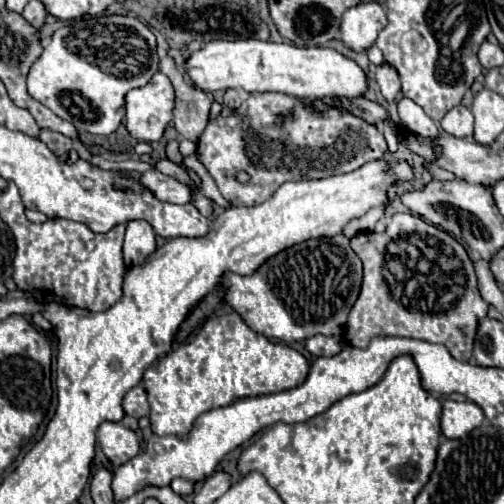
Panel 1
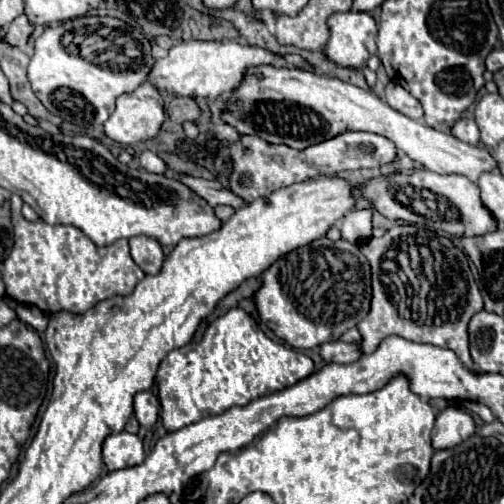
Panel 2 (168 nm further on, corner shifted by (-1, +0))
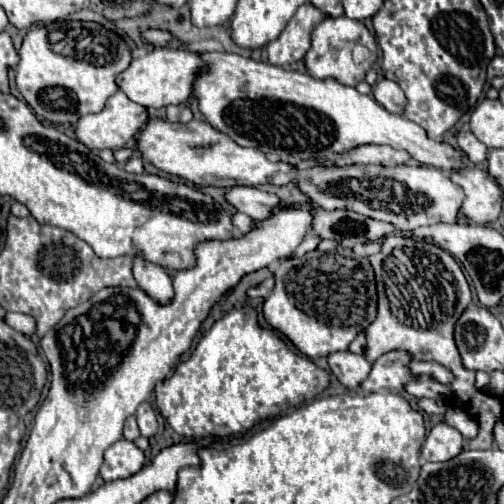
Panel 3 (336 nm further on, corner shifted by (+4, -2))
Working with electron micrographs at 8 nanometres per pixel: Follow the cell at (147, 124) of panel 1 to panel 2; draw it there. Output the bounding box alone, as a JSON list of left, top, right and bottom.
[105,82,165,144]

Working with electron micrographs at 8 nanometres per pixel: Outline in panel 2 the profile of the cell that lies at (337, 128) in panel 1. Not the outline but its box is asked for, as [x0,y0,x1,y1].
[227,130,397,204]

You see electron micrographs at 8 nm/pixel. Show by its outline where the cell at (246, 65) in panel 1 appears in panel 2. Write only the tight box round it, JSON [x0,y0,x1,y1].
[149,40,313,98]

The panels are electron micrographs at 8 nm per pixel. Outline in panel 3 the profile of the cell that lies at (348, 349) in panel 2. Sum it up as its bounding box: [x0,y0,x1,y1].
[328,352,372,390]

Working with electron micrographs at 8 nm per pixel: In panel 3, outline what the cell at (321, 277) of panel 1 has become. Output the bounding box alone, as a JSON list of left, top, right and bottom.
[264,250,378,358]

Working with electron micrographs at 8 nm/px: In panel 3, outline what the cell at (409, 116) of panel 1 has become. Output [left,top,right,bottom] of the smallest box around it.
[374,78,406,114]

